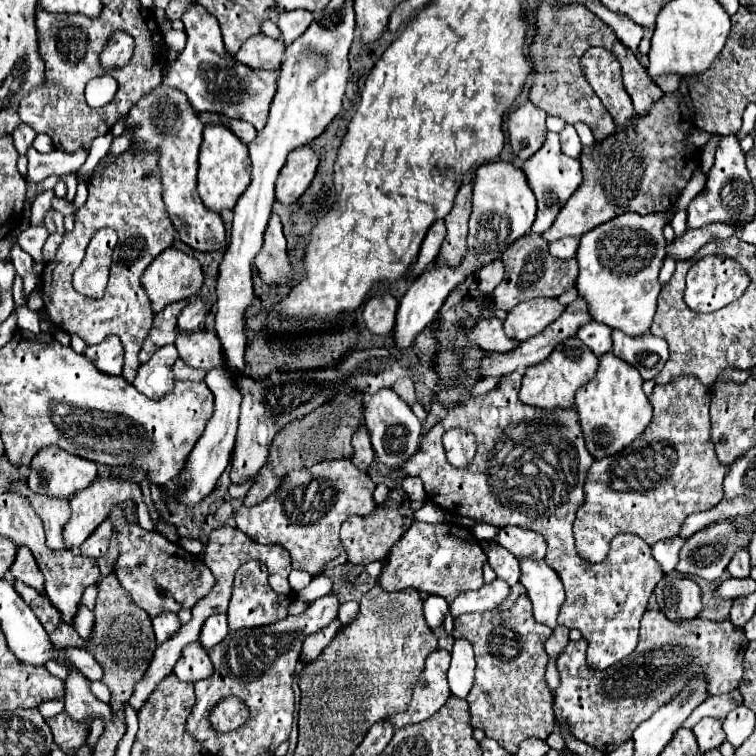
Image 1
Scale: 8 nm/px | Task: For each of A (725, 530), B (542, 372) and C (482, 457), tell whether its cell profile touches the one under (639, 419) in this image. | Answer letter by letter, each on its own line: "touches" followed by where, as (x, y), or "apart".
A: apart
B: touches (586, 382)
C: touches (583, 433)

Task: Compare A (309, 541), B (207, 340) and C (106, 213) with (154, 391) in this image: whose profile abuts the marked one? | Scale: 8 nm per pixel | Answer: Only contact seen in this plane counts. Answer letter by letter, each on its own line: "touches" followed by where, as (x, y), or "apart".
A: apart
B: touches (176, 349)
C: touches (136, 372)

